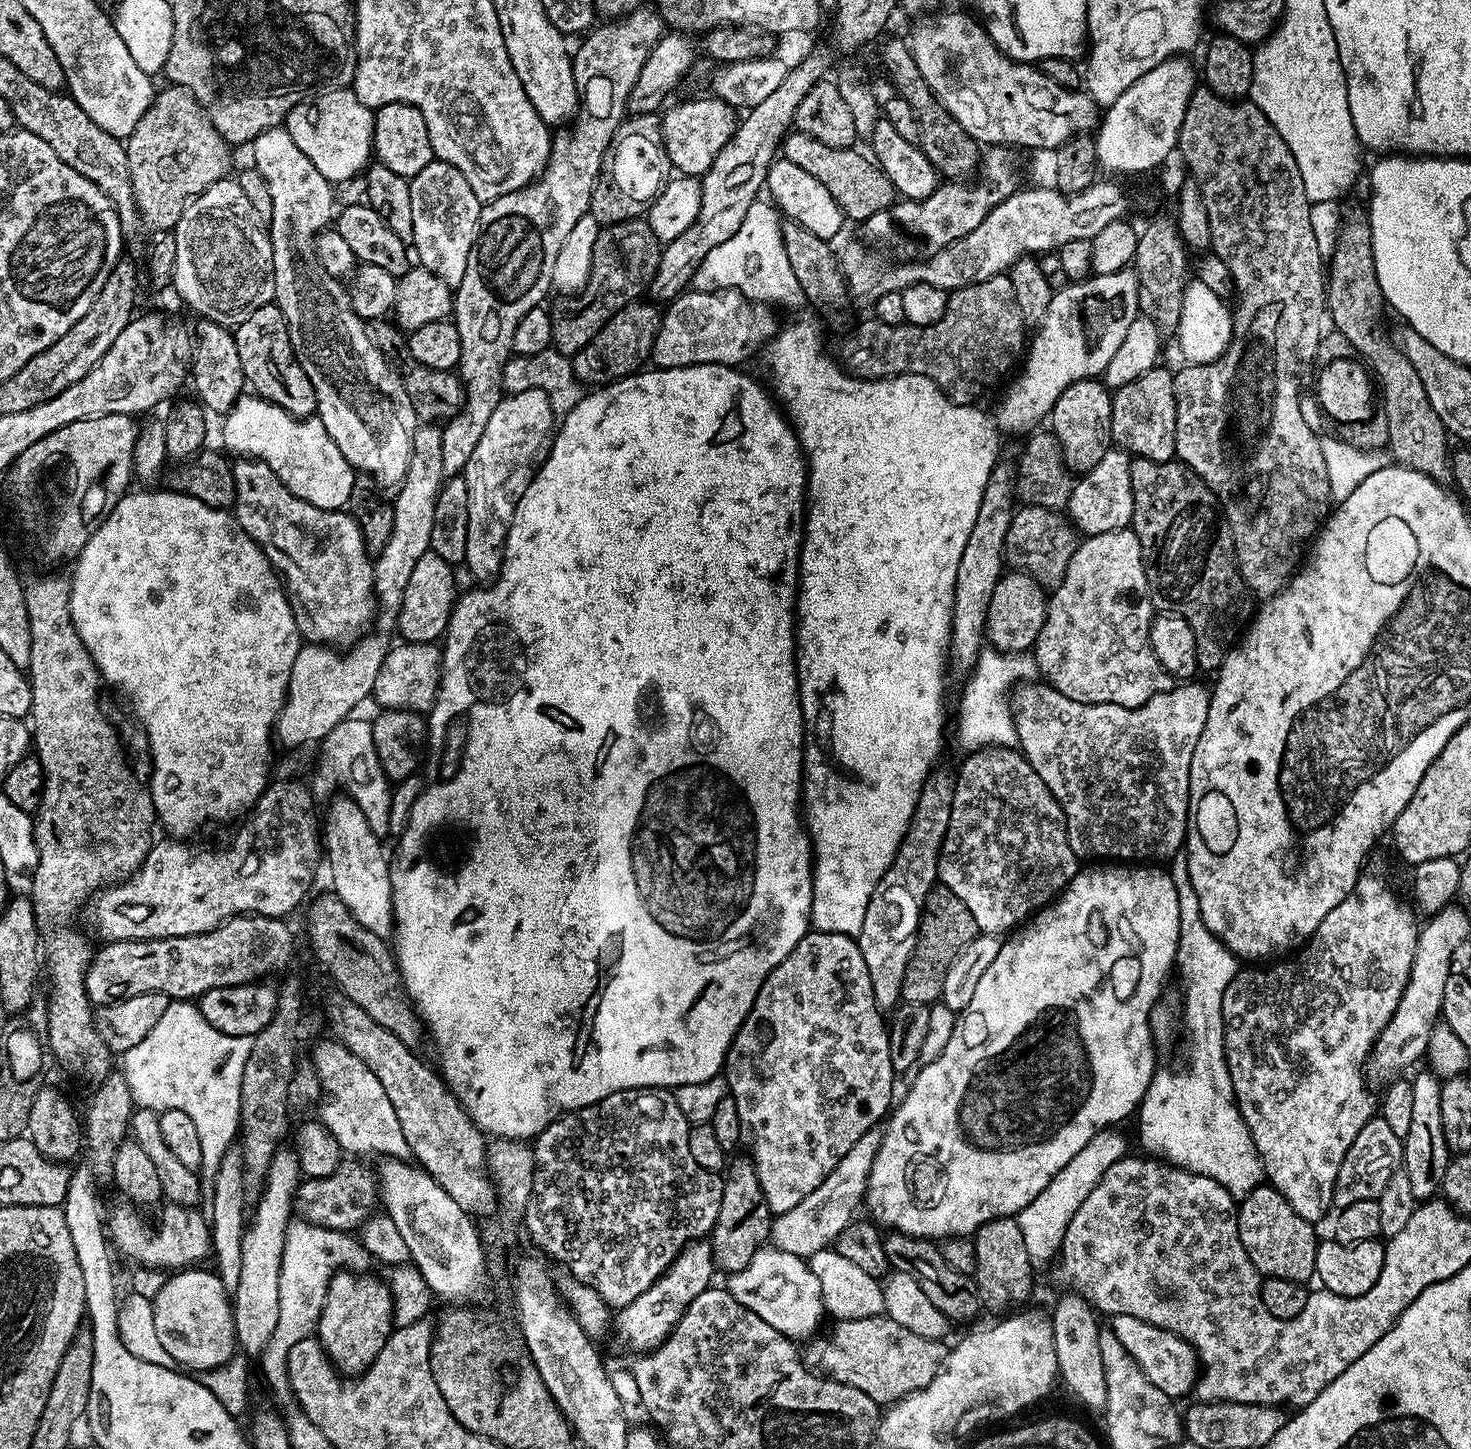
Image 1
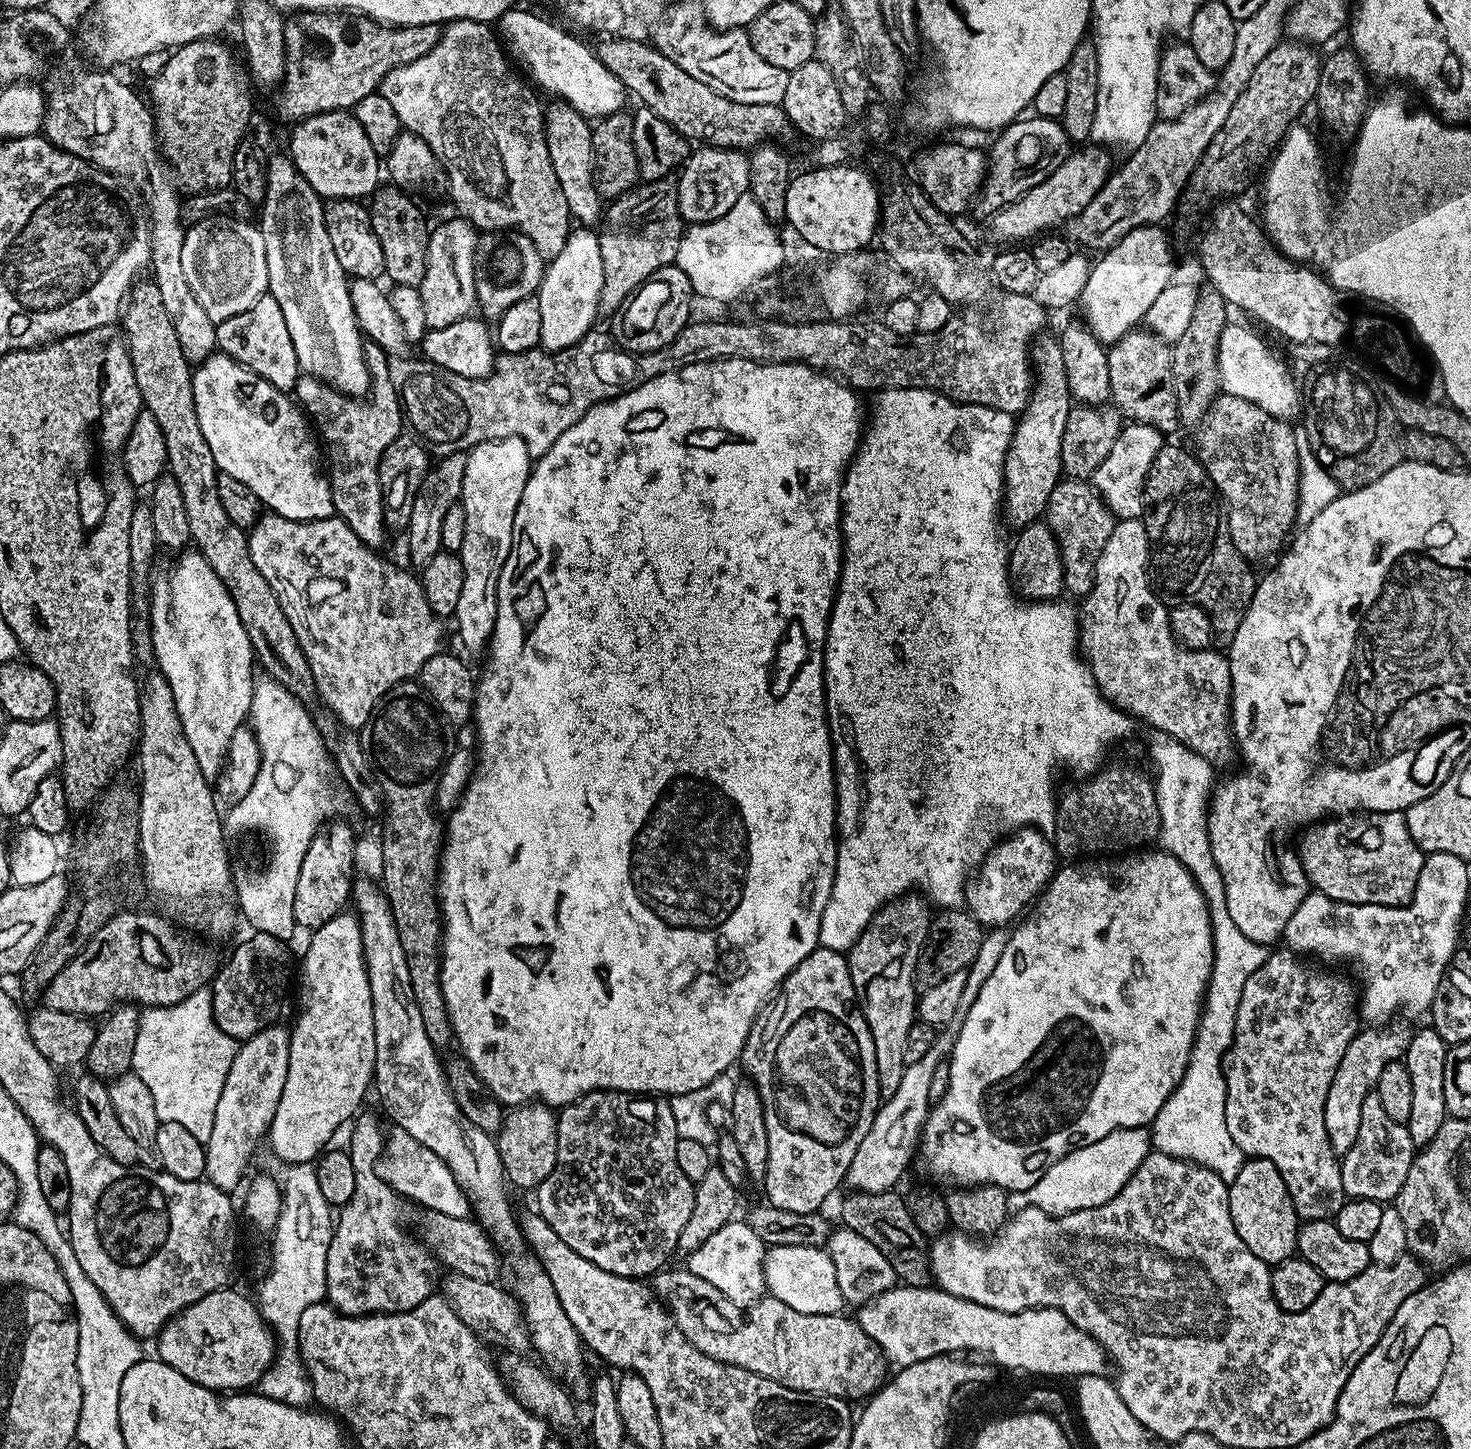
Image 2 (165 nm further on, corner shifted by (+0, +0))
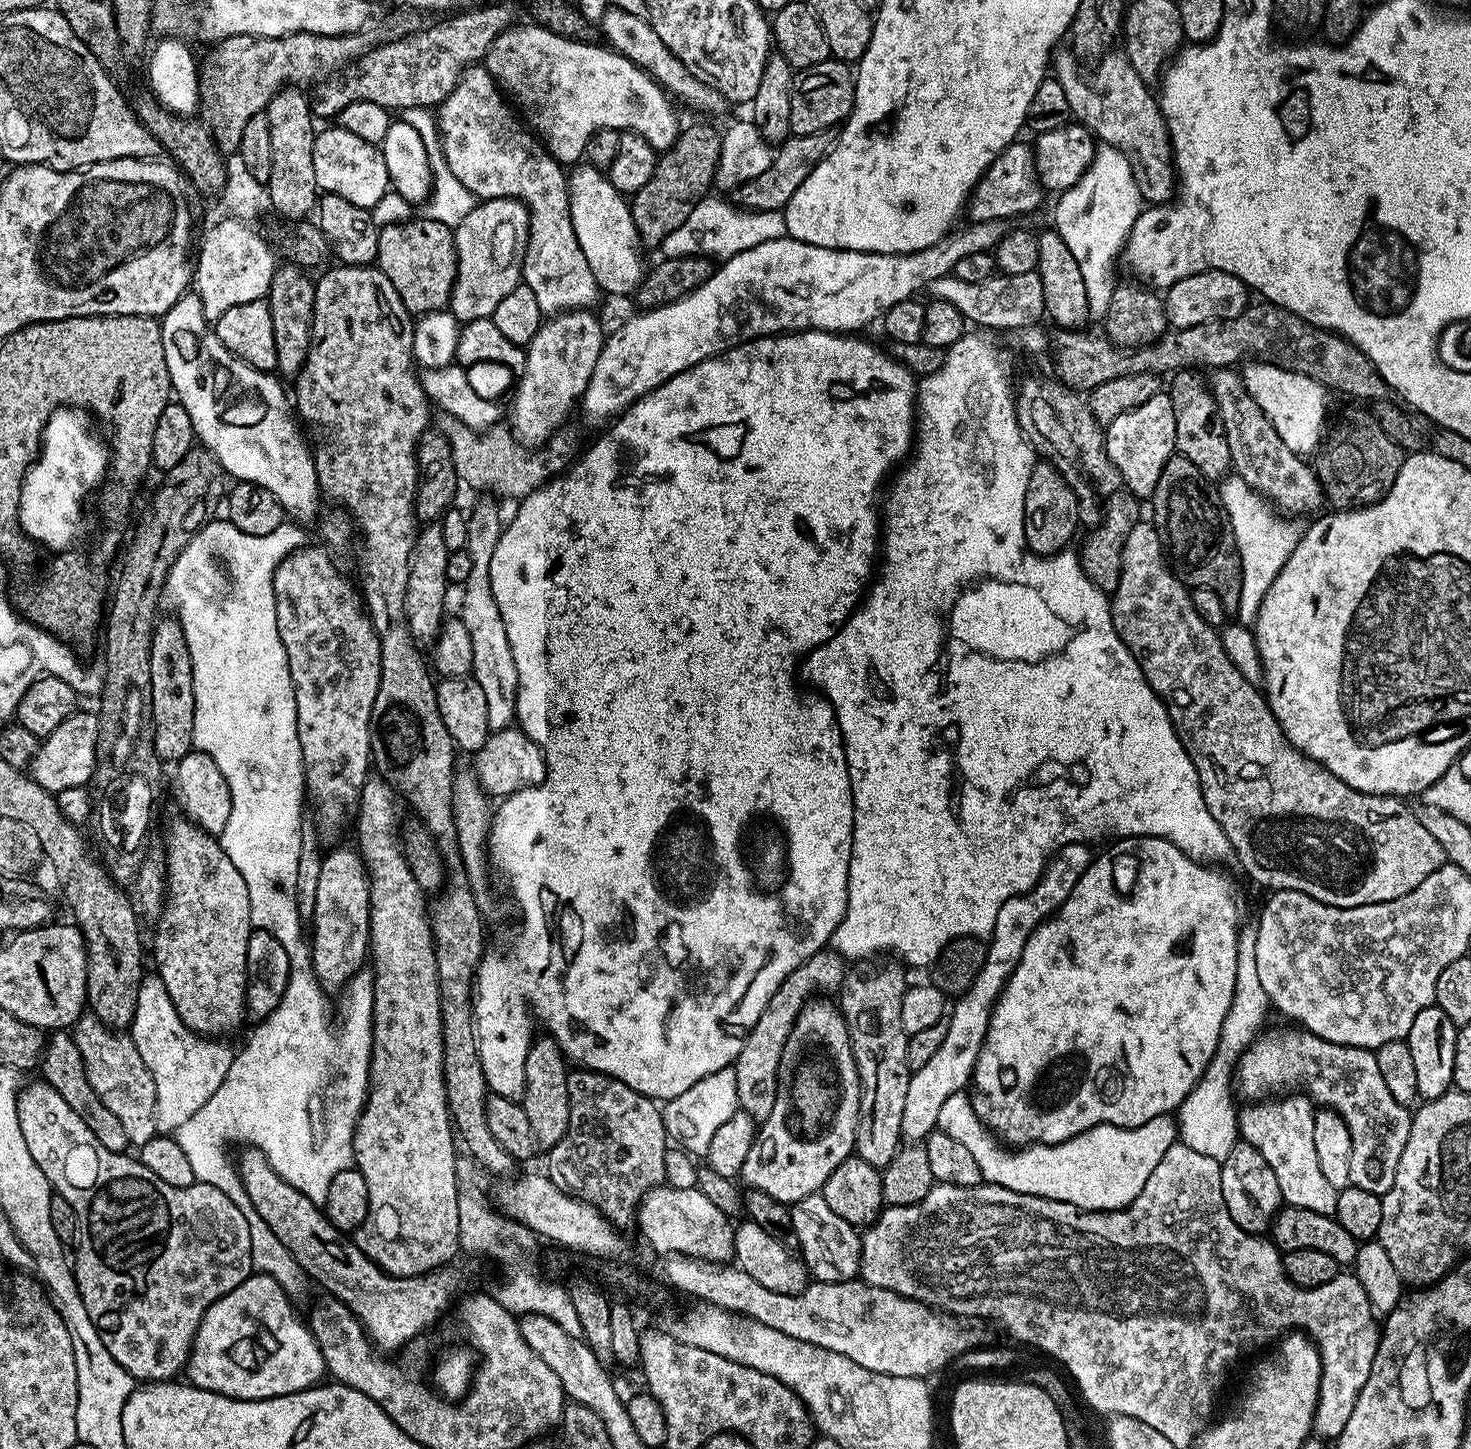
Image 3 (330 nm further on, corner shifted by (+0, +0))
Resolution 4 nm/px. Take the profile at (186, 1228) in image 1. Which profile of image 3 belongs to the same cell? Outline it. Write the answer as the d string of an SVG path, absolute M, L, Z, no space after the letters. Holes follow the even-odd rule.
M36 1078L33 1084L25 1083L21 1087L16 1098L16 1109L18 1110L18 1126L22 1126L22 1138L26 1138L26 1150L30 1150L30 1158L38 1162L38 1170L46 1174L48 1183L52 1185L52 1191L57 1196L66 1198L78 1214L80 1223L80 1234L74 1245L74 1271L77 1288L80 1291L82 1302L85 1303L89 1320L97 1328L98 1334L111 1358L118 1362L133 1376L136 1382L172 1382L176 1376L185 1371L188 1366L188 1356L192 1353L192 1343L196 1337L196 1331L200 1325L200 1320L210 1310L210 1306L218 1298L230 1294L243 1282L247 1276L253 1275L254 1269L251 1262L251 1242L250 1228L247 1225L245 1215L238 1210L238 1207L221 1190L215 1189L208 1184L195 1183L185 1188L170 1186L170 1182L162 1182L154 1170L146 1170L146 1166L139 1158L132 1154L106 1150L98 1138L86 1126L86 1122L66 1103L66 1098L54 1090L54 1086L47 1084L43 1078Z

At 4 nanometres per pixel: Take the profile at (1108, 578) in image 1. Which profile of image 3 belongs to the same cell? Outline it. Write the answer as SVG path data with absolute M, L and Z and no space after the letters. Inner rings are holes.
M1141 522L1134 526L1134 530L1130 530L1120 555L1118 586L1115 592L1111 593L1110 603L1114 630L1118 630L1122 642L1134 654L1146 682L1156 691L1158 698L1166 706L1174 730L1178 734L1190 762L1194 762L1194 770L1200 779L1202 798L1206 802L1206 810L1210 810L1214 822L1218 822L1218 826L1222 826L1222 834L1226 834L1226 838L1230 838L1235 863L1238 862L1244 867L1245 874L1254 883L1261 884L1262 887L1268 888L1267 890L1302 891L1310 898L1334 907L1366 906L1370 903L1390 902L1391 899L1402 898L1446 863L1442 846L1438 846L1438 841L1428 833L1426 826L1422 826L1422 822L1418 822L1415 811L1411 807L1408 809L1404 805L1407 803L1403 799L1395 796L1366 794L1346 786L1346 782L1342 782L1342 778L1330 774L1330 770L1326 770L1318 761L1311 760L1309 756L1299 752L1284 737L1284 731L1280 729L1280 724L1274 718L1267 699L1261 694L1257 685L1248 681L1234 666L1234 662L1230 662L1230 658L1220 642L1220 632L1211 628L1206 622L1202 622L1198 610L1194 610L1192 593L1172 571L1165 557L1164 547L1160 544L1160 535L1155 524Z

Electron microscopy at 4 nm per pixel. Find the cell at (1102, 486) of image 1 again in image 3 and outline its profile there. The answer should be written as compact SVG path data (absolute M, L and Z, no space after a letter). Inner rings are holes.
M1161 390L1154 398L1146 398L1138 406L1118 414L1104 428L1104 445L1110 462L1118 470L1123 487L1141 502L1151 501L1154 486L1166 462L1176 452L1173 403L1167 391Z

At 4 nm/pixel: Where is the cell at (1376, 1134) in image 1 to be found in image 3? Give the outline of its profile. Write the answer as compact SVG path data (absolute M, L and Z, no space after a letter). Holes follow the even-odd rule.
M1297 1027L1276 1028L1273 1032L1261 1031L1251 1046L1241 1054L1236 1063L1234 1088L1239 1099L1244 1102L1259 1102L1281 1094L1292 1094L1297 1091L1300 1080L1304 1083L1303 1091L1316 1106L1333 1108L1346 1122L1352 1139L1350 1150L1350 1185L1358 1190L1370 1190L1370 1194L1384 1197L1394 1186L1394 1174L1398 1174L1398 1158L1402 1158L1402 1150L1406 1150L1406 1138L1410 1134L1412 1117L1409 1109L1402 1107L1393 1096L1382 1073L1378 1070L1375 1051L1354 1046L1338 1045L1323 1040L1312 1032L1299 1030Z

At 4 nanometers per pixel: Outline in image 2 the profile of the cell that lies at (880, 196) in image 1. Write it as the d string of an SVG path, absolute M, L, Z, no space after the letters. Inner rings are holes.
M612 34L600 38L594 44L596 56L624 83L625 89L640 99L639 103L649 108L658 118L674 130L678 130L689 141L699 142L714 148L735 148L751 150L769 138L780 138L790 132L788 115L778 104L747 104L746 102L730 102L730 98L722 98L710 86L698 82L691 74L686 74L682 66L670 62L666 54L662 54L651 43L643 44L640 40L631 40L625 34Z

